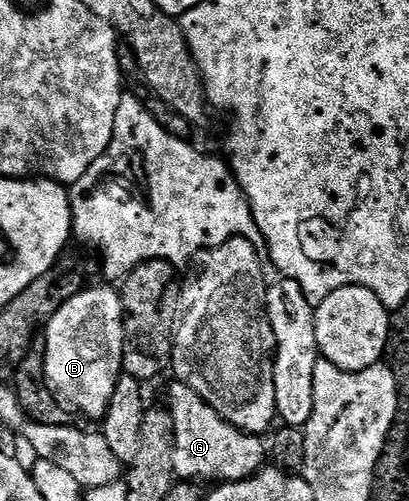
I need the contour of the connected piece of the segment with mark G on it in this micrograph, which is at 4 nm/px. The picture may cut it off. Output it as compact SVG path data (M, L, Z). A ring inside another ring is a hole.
M175 380L170 389L168 408L174 424L172 467L175 478L191 483L243 481L257 473L268 461L268 445L261 436L243 433L230 425L192 387Z

